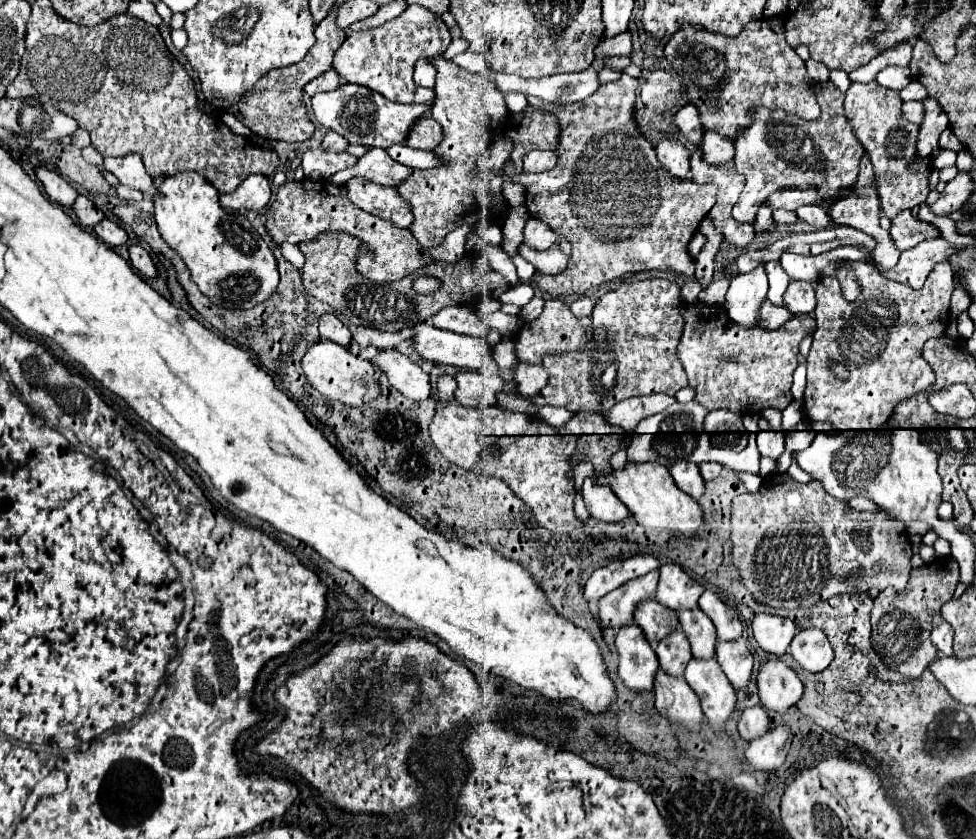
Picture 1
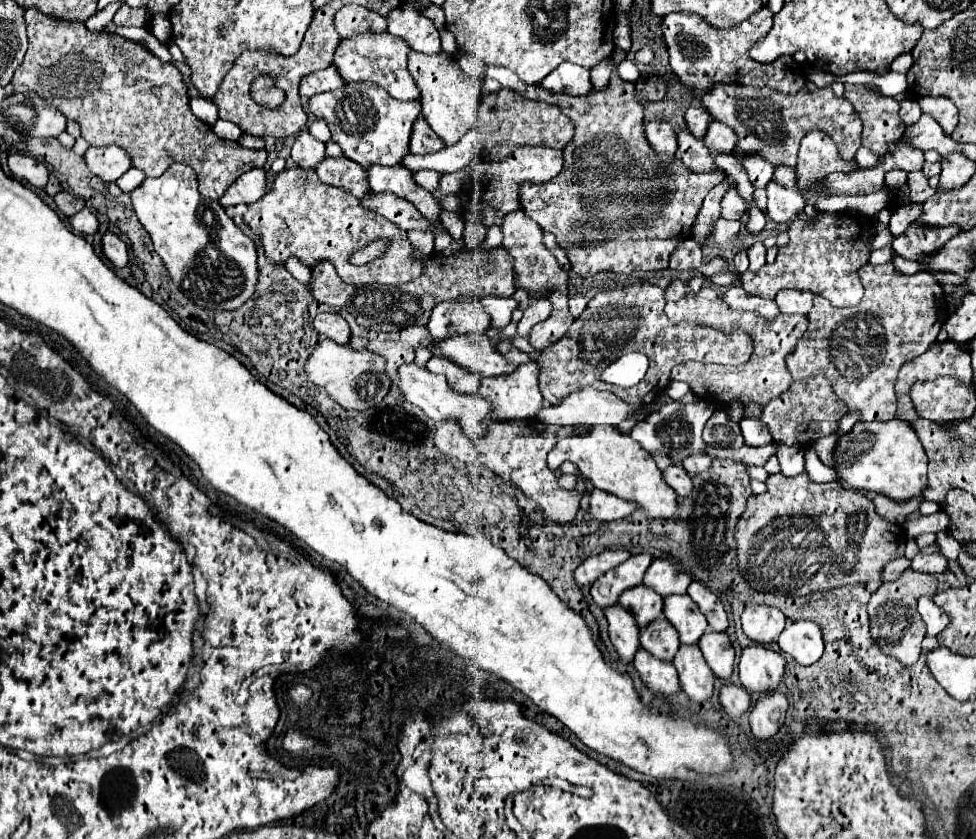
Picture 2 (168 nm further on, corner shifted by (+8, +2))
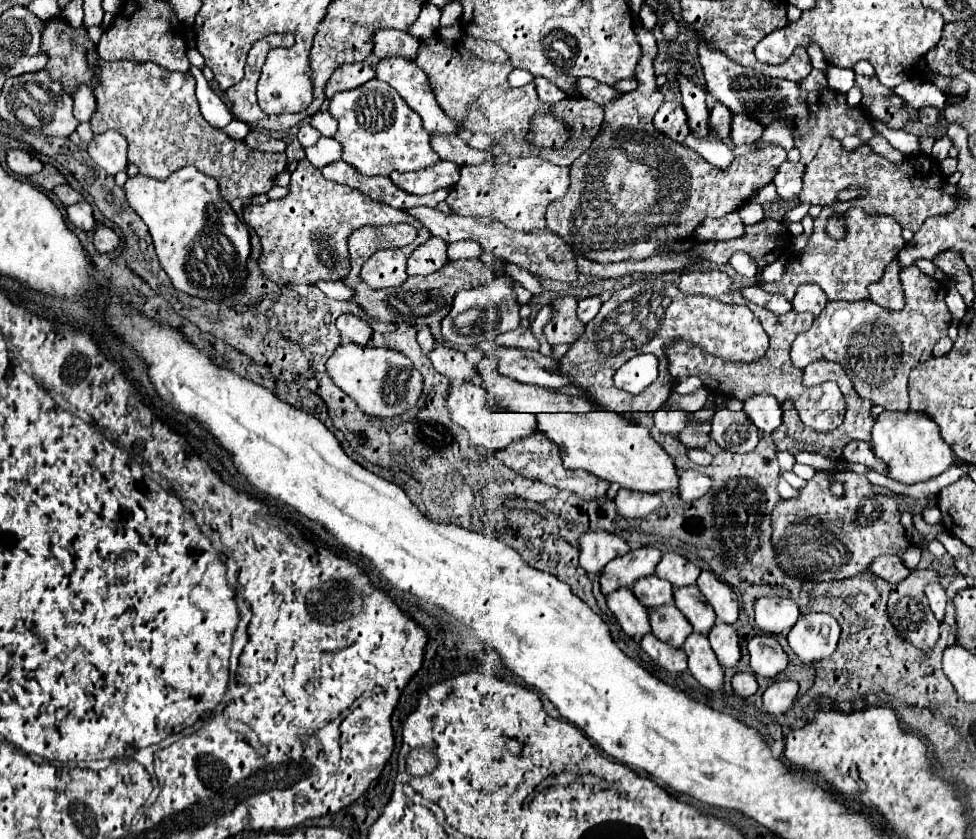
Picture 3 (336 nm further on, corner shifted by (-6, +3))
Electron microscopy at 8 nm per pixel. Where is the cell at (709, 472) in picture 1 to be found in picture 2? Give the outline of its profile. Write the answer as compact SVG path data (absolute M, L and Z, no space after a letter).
M690 455L690 457L686 457L686 459L682 461L684 469L686 469L690 475L698 475L698 473L706 471L706 467L710 467L710 463L712 463L712 457L708 457L708 455Z

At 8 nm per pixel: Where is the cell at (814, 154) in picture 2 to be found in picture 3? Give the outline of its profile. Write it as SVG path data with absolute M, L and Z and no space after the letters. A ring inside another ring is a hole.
M826 138L814 160L806 164L804 186L798 194L798 202L810 206L818 204L818 206L834 208L834 216L830 218L826 228L828 236L834 240L844 238L846 228L842 216L854 206L862 210L876 210L876 214L892 214L902 228L916 232L920 230L926 218L946 216L954 210L954 198L942 190L944 184L946 184L946 176L940 172L936 160L928 154L920 154L920 156L916 154L900 164L894 164L882 158L880 154L876 154L874 150L870 150L870 146L860 146L858 150L848 152L842 148L840 140ZM848 186L864 186L868 194L864 198L858 198L856 202L836 202L836 194Z

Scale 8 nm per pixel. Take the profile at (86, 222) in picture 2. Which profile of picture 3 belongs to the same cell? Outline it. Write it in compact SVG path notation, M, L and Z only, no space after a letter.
M80 200L72 206L66 206L66 218L70 220L70 224L74 224L80 230L94 230L92 208L86 200Z

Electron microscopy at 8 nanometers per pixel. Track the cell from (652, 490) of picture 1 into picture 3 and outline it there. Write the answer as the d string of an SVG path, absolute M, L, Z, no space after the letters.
M592 410L582 414L572 412L548 412L536 414L538 430L552 440L566 468L582 468L602 480L618 482L622 488L638 492L664 492L678 490L678 474L674 462L664 448L648 434L648 428L624 420L618 412Z

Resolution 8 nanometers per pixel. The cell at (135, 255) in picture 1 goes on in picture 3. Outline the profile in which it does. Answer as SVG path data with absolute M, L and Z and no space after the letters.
M98 226L94 230L94 246L98 252L110 252L116 246L120 246L120 238L114 234L112 228L106 226Z

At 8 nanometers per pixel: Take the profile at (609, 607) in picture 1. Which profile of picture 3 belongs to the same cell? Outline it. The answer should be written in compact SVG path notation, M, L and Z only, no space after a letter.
M642 546L638 550L630 550L624 556L608 562L600 574L600 590L602 594L610 594L620 586L632 588L638 578L654 574L656 564L660 562L662 552L654 546Z

